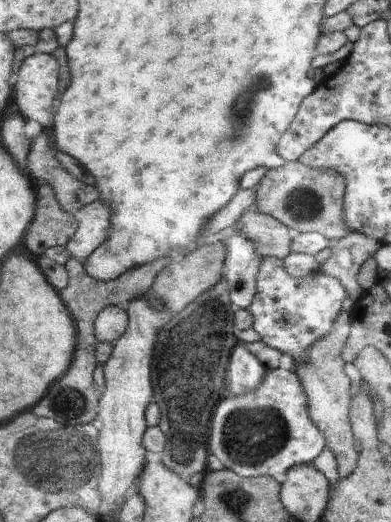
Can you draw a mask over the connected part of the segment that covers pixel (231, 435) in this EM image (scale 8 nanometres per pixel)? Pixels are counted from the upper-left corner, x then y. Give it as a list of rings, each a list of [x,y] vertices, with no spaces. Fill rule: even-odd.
[[[267,368],[256,389],[234,399],[223,396],[215,411],[208,449],[240,477],[284,474],[294,465],[313,462],[324,451],[324,435],[310,419],[308,399],[295,371]]]

